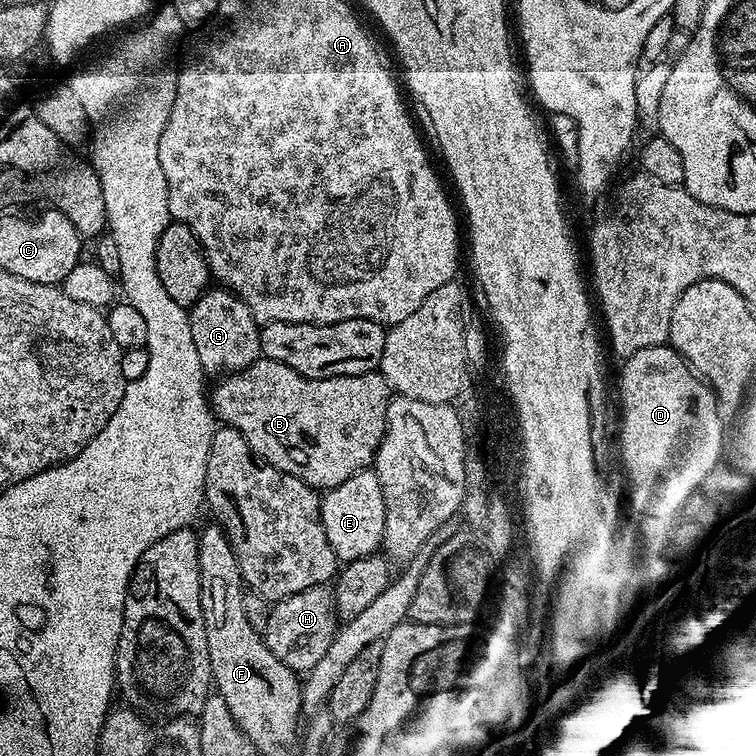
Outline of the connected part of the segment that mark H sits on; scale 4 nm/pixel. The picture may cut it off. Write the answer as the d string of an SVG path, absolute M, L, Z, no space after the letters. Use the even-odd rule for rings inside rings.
M331 587L307 588L298 594L290 594L285 600L277 600L271 605L269 622L262 633L264 644L291 672L306 674L318 666L322 654L330 646L338 627L334 615L334 592Z

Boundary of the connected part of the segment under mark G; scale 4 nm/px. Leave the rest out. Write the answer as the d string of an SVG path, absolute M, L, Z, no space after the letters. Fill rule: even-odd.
M213 287L201 296L197 304L191 305L188 320L192 324L194 350L198 350L198 362L202 362L209 377L241 372L261 359L261 325L256 323L248 307L223 287Z

